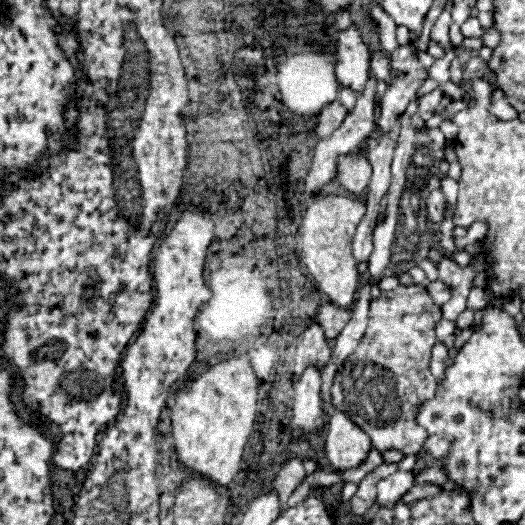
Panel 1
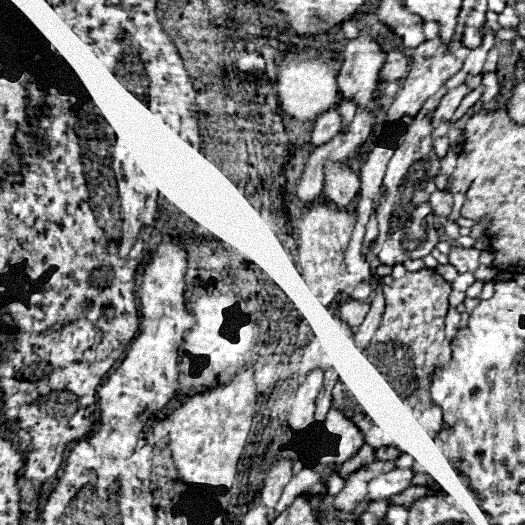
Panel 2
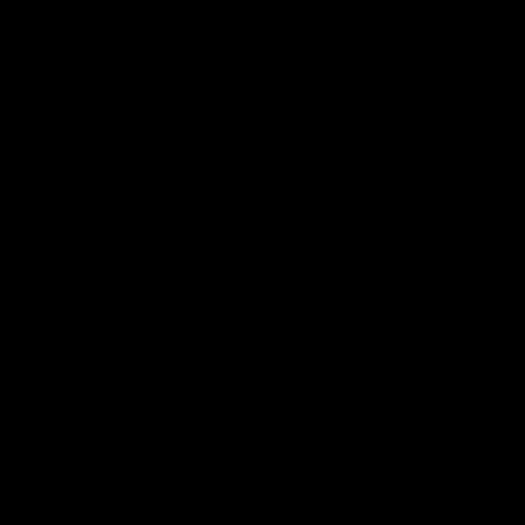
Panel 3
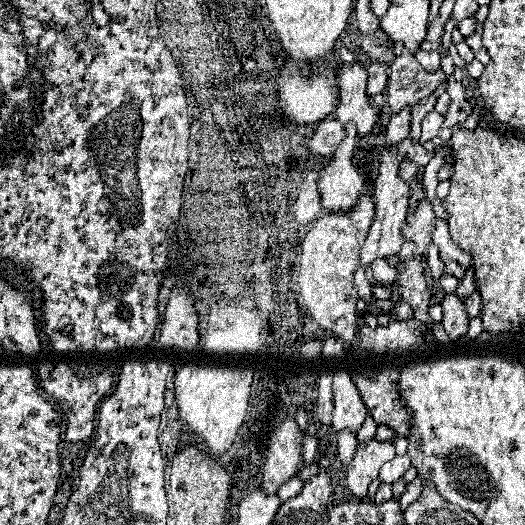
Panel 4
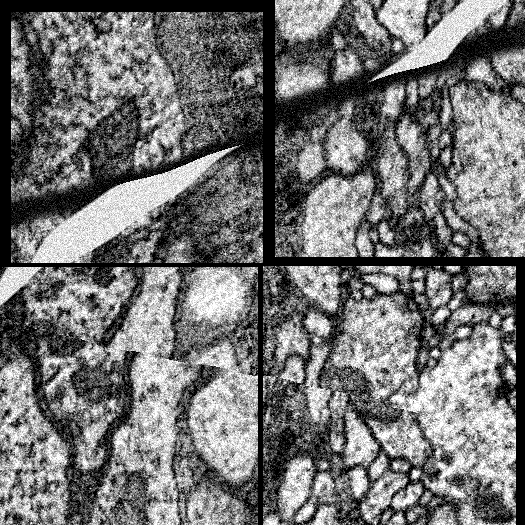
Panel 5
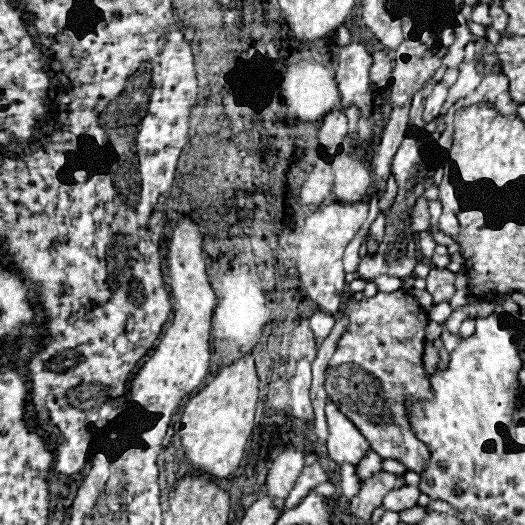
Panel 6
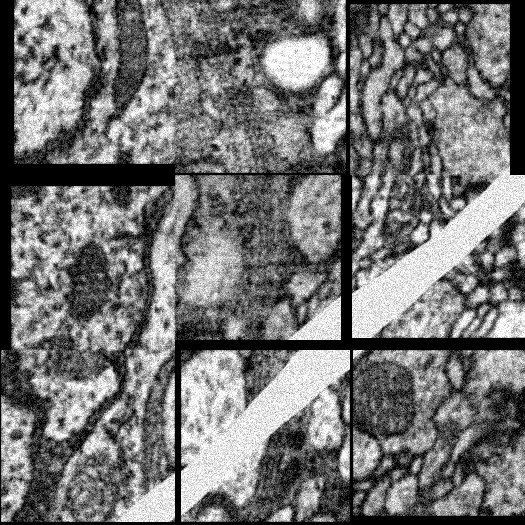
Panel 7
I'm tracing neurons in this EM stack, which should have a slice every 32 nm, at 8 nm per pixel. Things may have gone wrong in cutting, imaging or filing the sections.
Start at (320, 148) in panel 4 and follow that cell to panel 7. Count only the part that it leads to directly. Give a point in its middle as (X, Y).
(328, 94)

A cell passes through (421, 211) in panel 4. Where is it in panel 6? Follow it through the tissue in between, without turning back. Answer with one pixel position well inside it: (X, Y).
(420, 218)

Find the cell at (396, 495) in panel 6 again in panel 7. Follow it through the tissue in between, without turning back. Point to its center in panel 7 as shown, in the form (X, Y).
(401, 495)

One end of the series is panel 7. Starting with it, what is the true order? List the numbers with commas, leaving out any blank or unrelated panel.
7, 1, 2, 6, 5, 4

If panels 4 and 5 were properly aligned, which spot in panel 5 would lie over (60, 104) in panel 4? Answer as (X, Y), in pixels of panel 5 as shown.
(54, 110)

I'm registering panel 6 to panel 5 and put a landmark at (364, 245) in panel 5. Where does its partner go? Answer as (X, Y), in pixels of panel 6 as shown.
(350, 261)

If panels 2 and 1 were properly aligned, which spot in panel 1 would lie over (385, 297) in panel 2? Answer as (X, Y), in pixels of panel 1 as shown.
(368, 311)

